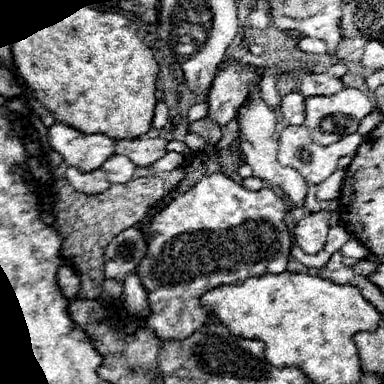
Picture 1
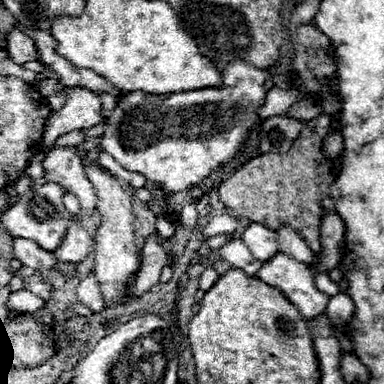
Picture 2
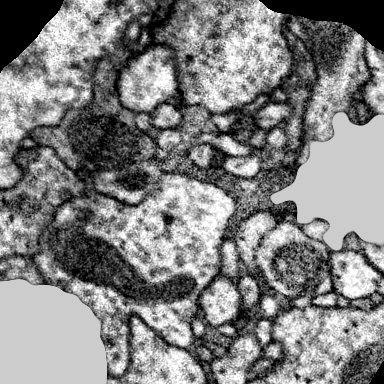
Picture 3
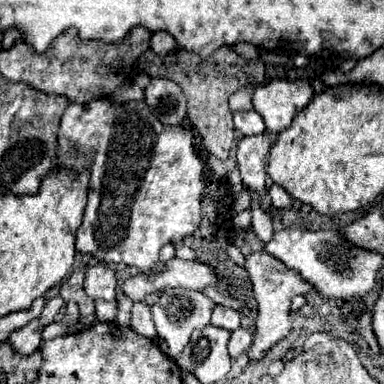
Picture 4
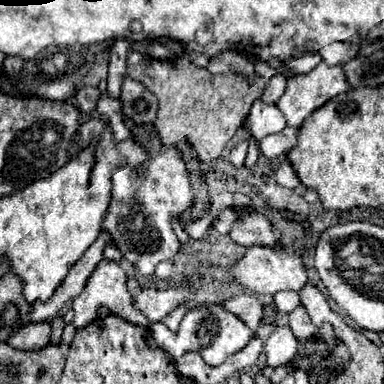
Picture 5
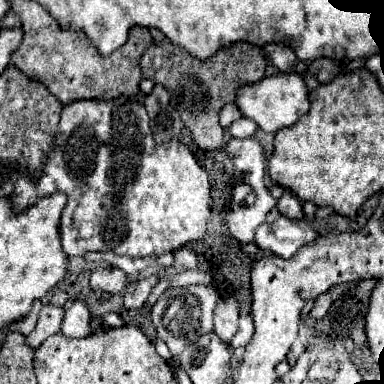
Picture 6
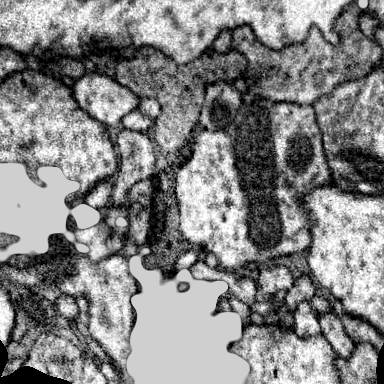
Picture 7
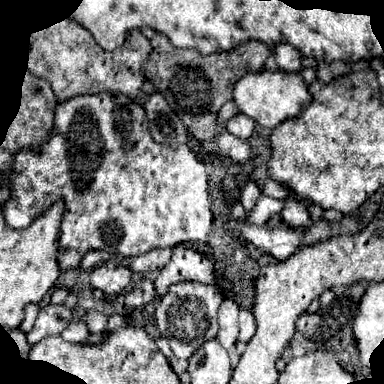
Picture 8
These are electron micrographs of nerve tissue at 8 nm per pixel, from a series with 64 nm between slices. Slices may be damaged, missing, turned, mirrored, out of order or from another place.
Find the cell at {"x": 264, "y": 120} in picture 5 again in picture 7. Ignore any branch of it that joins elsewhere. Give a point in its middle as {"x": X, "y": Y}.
{"x": 137, "y": 121}

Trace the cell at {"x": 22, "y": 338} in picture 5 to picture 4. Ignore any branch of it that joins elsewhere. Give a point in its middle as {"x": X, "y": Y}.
{"x": 27, "y": 341}

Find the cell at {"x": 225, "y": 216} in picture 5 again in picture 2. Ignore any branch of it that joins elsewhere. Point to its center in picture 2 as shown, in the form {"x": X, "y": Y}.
{"x": 164, "y": 227}

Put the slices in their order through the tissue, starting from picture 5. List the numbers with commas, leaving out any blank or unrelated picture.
5, 2, 1, 4, 7, 6, 8, 3

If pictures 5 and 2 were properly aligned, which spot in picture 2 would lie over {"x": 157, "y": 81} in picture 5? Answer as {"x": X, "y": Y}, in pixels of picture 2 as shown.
{"x": 303, "y": 149}

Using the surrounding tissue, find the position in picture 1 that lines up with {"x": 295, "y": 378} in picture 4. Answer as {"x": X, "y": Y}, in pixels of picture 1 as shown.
{"x": 324, "y": 23}

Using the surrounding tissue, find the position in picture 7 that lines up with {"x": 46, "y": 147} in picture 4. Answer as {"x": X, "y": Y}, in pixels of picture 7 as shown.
{"x": 327, "y": 148}

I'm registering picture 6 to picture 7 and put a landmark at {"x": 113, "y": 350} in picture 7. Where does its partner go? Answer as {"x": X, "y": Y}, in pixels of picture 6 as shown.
{"x": 273, "y": 349}

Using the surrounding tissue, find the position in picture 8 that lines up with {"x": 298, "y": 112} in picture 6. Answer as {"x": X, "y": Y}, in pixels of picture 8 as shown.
{"x": 300, "y": 111}

